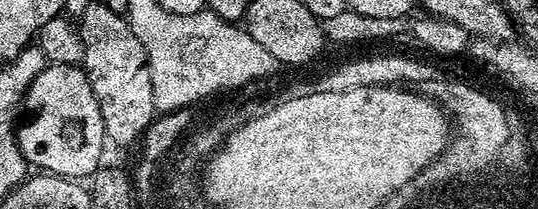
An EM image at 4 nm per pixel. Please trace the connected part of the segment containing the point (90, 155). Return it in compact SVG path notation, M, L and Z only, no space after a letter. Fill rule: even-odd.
M47 64L26 88L24 116L16 136L20 151L33 168L38 168L35 170L67 179L86 179L97 173L103 164L102 144L107 144L108 138L85 68Z

